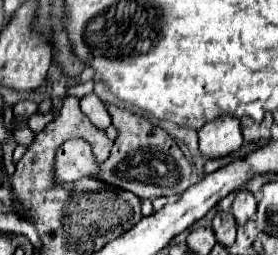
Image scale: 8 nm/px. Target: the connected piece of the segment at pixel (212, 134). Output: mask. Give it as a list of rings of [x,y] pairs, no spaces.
[[[219,116],[217,120],[207,122],[199,128],[199,150],[205,158],[221,158],[227,156],[243,144],[241,126],[237,118]]]

